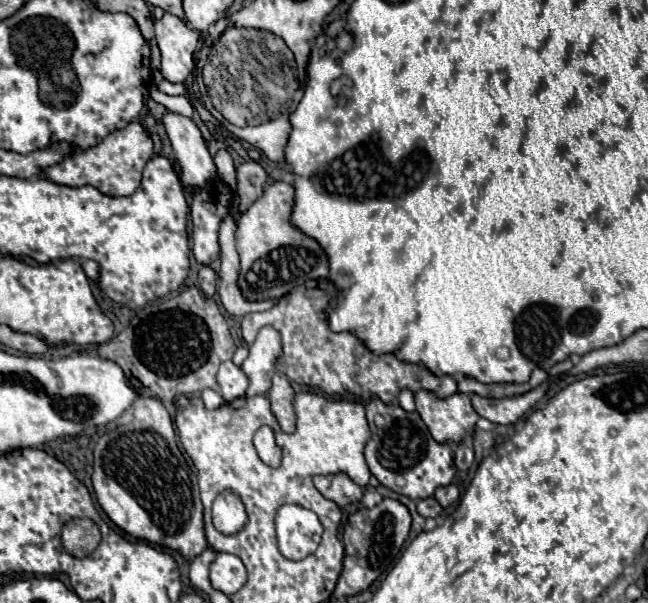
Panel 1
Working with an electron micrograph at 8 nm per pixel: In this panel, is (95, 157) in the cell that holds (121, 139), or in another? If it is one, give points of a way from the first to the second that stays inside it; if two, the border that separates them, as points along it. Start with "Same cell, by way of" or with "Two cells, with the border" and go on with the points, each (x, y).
Same cell, by way of (97, 160)

